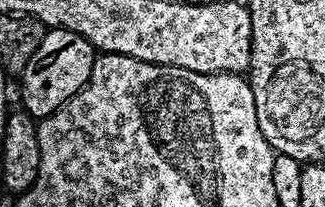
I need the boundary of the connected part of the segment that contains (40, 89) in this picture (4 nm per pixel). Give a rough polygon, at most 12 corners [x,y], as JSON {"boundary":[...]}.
{"boundary":[[49,29],[20,74],[21,107],[52,115],[85,86],[94,45]]}

